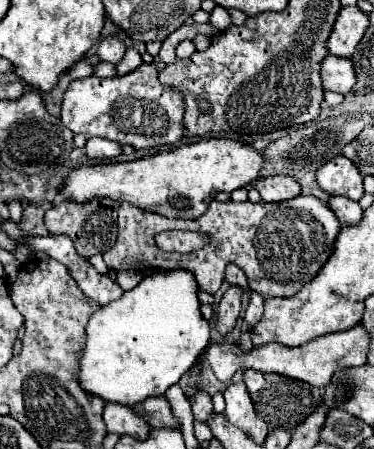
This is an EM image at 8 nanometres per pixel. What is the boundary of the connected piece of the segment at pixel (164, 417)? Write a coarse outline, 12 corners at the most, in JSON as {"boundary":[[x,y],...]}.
{"boundary":[[163,396],[131,408],[153,428],[179,428]]}

